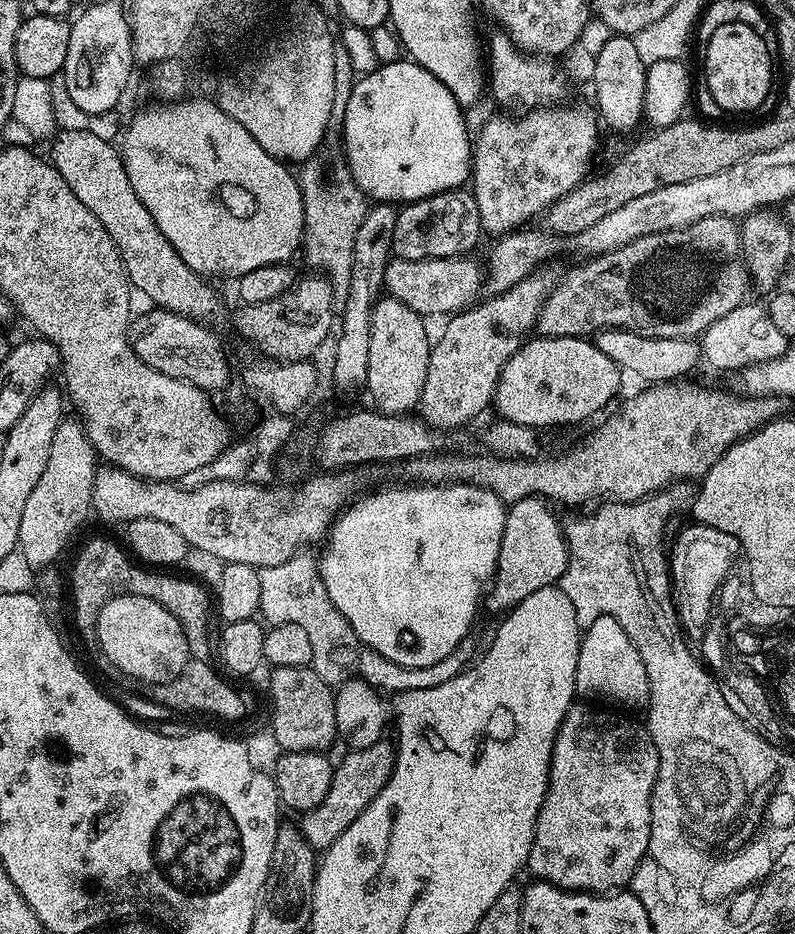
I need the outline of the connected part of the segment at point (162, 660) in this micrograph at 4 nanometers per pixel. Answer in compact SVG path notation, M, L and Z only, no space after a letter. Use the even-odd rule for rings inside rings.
M116 596L102 606L97 622L99 655L117 667L121 677L140 680L144 686L168 683L178 678L190 661L178 618L150 598Z

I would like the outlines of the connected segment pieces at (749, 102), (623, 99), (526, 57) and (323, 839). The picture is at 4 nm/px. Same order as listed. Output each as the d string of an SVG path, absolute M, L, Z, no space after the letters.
M740 24L720 28L720 32L712 36L712 49L702 52L704 80L713 102L722 111L752 112L761 107L760 96L764 96L764 88L768 88L768 52L764 52L764 47L748 28L740 28Z
M609 35L593 60L596 60L592 64L592 80L596 83L594 108L599 119L616 132L628 132L638 127L644 120L644 95L650 90L650 81L632 37Z
M496 30L492 41L489 44L487 41L486 64L490 69L490 94L497 105L517 104L520 110L532 110L537 106L556 106L567 101L564 99L568 96L568 80L556 65L559 63L547 56L533 56L522 51L503 30Z
M368 744L365 748L356 748L353 752L348 752L339 761L335 761L332 770L332 781L330 790L314 810L303 813L299 817L298 827L304 836L304 841L313 850L323 850L329 848L336 839L358 818L366 806L370 806L372 799L386 786L390 778L392 768L396 765L396 753L393 745L388 744Z

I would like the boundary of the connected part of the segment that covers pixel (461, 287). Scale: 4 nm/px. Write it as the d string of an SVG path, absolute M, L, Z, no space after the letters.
M467 255L447 256L446 258L434 258L433 260L407 260L396 256L386 266L386 278L384 287L387 295L398 298L410 310L414 310L420 316L444 316L463 312L465 308L477 303L480 288L485 287L486 272L476 260L468 260Z

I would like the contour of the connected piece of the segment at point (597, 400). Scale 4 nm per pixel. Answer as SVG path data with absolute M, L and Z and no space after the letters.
M541 336L529 338L524 345L506 362L502 374L496 383L494 408L497 408L499 419L518 422L541 430L563 424L580 424L591 416L599 417L604 407L616 396L620 388L622 370L598 346L588 338L578 336Z

